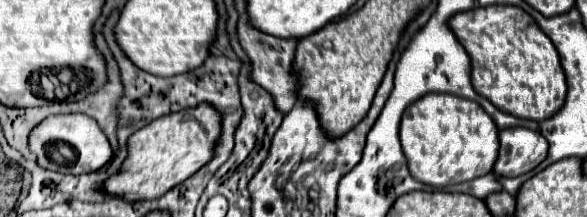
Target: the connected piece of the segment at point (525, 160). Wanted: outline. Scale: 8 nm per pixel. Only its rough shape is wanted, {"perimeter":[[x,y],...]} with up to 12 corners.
{"perimeter":[[528,128],[500,130],[494,172],[514,178],[548,156],[548,142]]}

